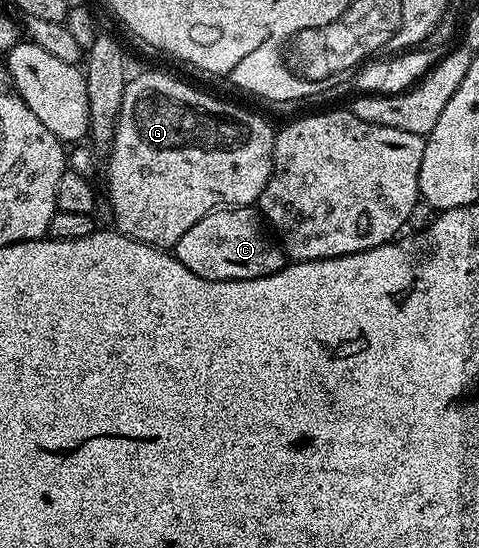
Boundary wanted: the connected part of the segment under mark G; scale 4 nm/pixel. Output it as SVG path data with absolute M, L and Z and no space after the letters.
M141 72L137 77L130 79L128 84L125 86L125 93L122 98L122 106L118 111L117 125L115 126L113 141L111 147L108 149L109 152L109 204L113 207L113 220L115 223L116 231L122 232L124 236L129 236L133 240L138 240L144 244L150 244L156 248L162 250L173 250L176 249L179 238L183 238L183 234L187 234L187 230L191 226L195 226L195 222L199 222L199 218L203 218L209 212L212 212L222 206L253 206L258 203L263 194L263 190L267 186L269 181L269 175L273 169L273 137L275 135L275 128L272 128L267 121L261 116L256 116L253 112L248 112L245 108L240 108L237 104L228 104L225 100L216 100L213 96L208 96L205 92L200 92L197 88L192 88L189 84L184 84L181 80L176 80L173 76L168 76L165 72Z

